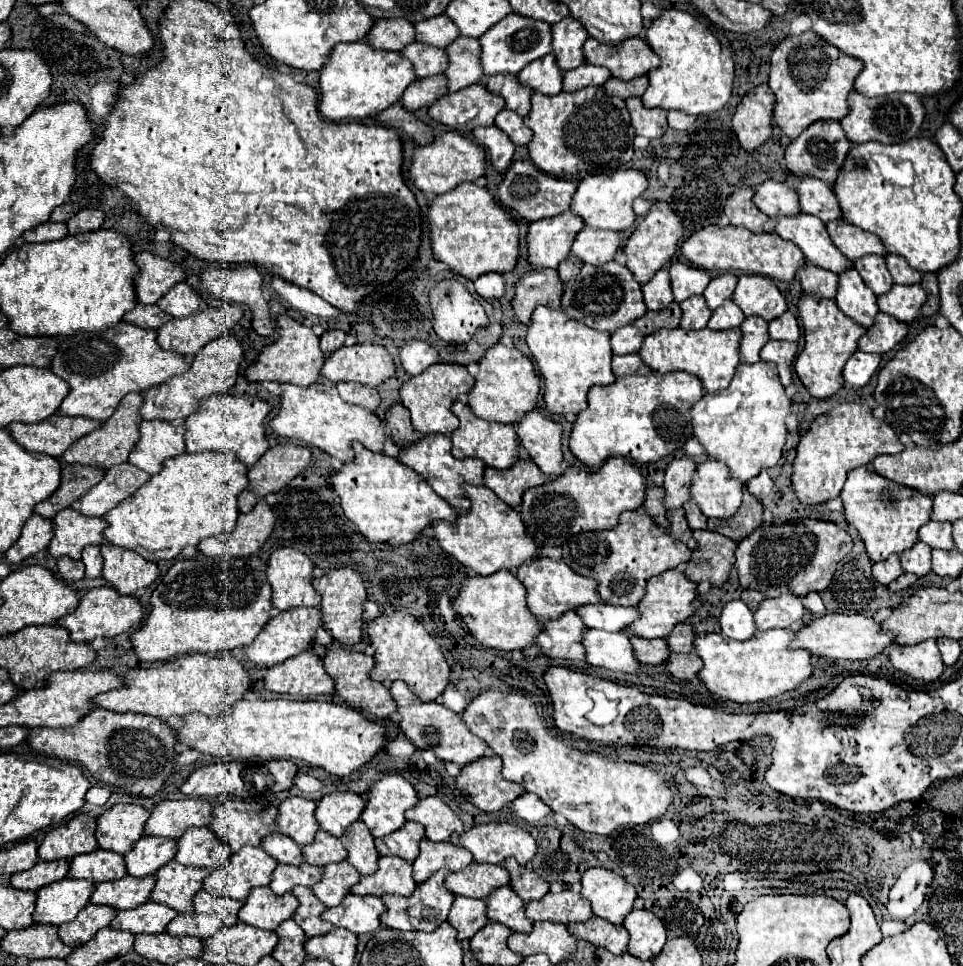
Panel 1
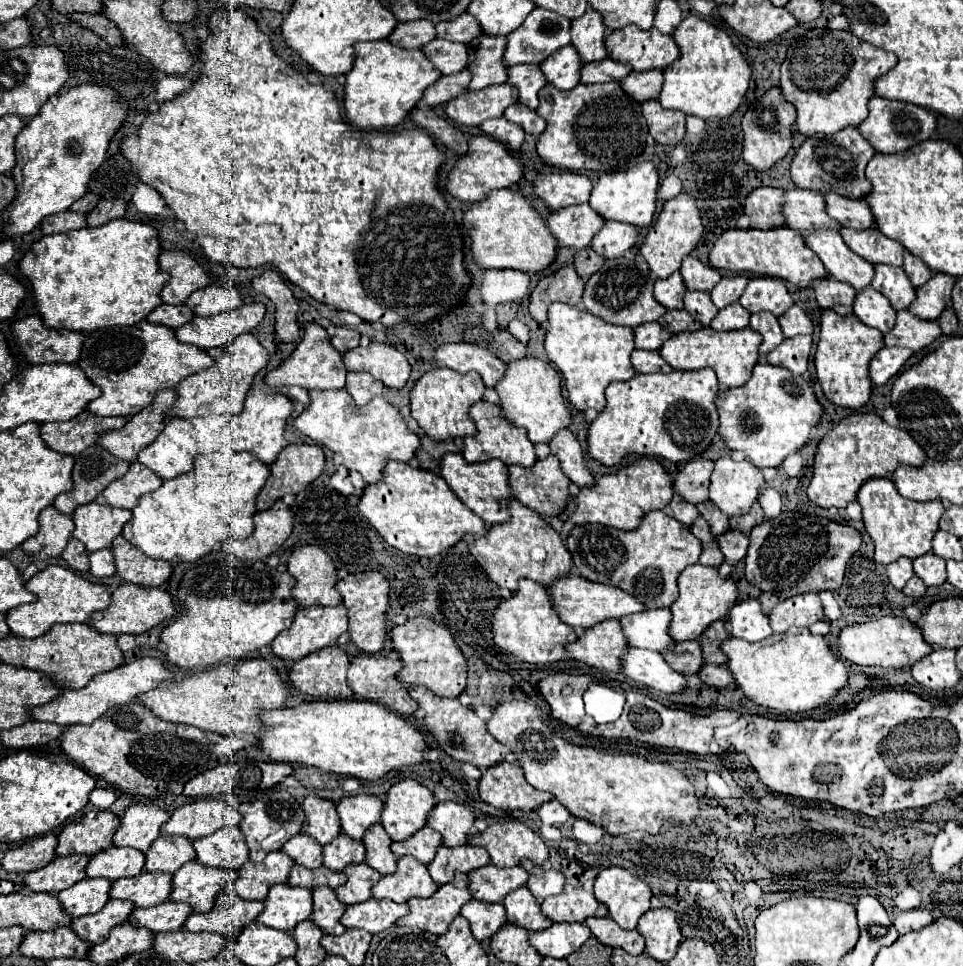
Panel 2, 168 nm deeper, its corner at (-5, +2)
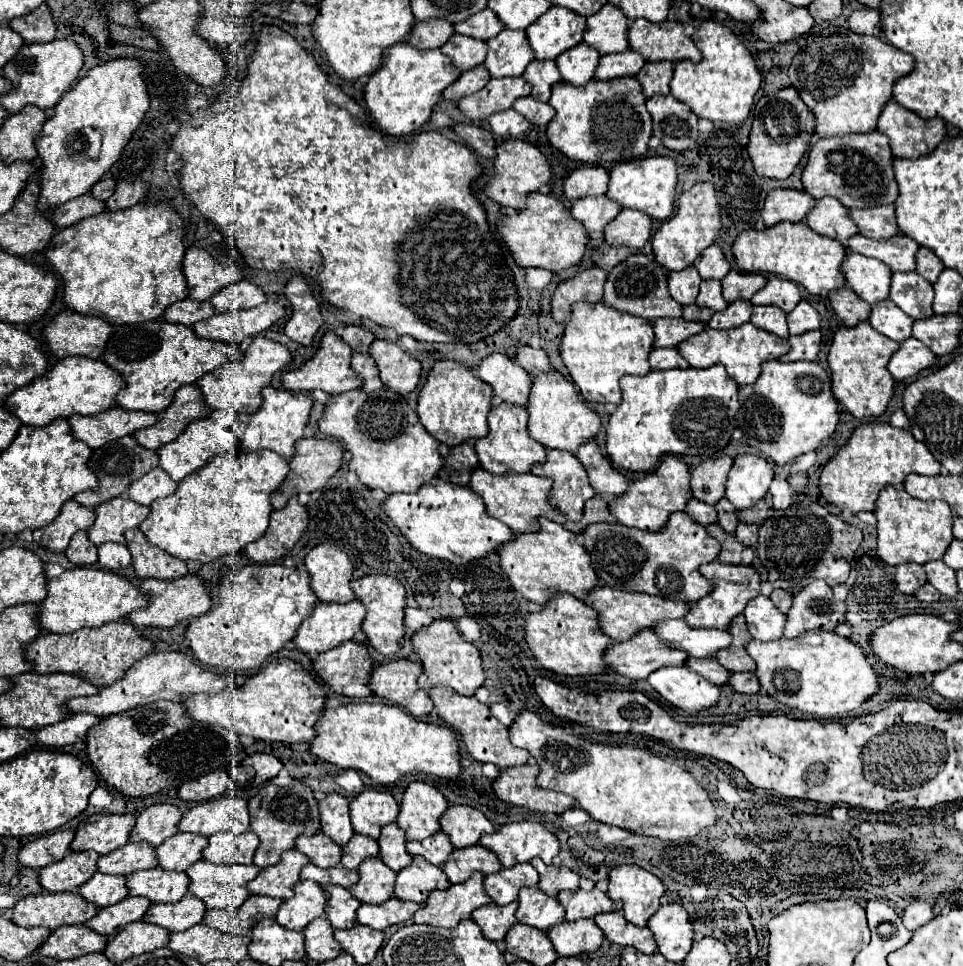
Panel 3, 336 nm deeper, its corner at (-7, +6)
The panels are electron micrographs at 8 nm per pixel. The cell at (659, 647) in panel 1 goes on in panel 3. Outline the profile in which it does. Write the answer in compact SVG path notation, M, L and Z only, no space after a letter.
M689 657L685 665L687 665L691 671L697 671L699 675L707 677L707 679L709 679L711 683L715 683L715 685L727 685L729 675L731 675L715 657L705 657L705 659Z

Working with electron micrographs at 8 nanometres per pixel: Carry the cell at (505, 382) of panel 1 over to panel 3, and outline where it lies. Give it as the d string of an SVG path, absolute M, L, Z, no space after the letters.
M539 373L533 379L527 411L529 435L543 443L547 449L559 449L575 455L581 443L595 439L601 431L601 417L587 407L585 399L579 397L575 383L567 381L561 373Z

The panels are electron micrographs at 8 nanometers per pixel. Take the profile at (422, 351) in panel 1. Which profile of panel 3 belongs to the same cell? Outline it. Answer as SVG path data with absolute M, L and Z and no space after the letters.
M493 353L485 357L475 369L475 375L489 383L493 387L493 393L505 403L519 407L527 405L529 385L533 385L533 377L507 355Z

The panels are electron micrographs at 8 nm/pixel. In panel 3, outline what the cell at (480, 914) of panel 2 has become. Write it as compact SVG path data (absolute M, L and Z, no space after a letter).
M513 901L505 907L489 903L473 913L473 921L483 929L483 935L489 941L501 941L501 939L505 939L511 925L517 923L515 911L517 911L517 901Z

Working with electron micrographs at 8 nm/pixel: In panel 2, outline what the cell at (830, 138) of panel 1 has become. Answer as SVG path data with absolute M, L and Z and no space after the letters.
M851 125L831 137L827 135L807 137L791 161L791 179L801 189L813 189L821 193L835 191L851 199L865 197L867 191L871 189L871 183L865 177L865 165L869 163L873 153L875 149L869 145L869 141L863 139L857 127Z

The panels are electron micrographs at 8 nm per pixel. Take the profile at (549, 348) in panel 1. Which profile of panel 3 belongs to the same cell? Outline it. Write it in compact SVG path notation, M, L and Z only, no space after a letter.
M577 303L573 305L573 315L565 329L561 357L585 401L619 405L619 379L623 375L647 375L651 371L649 353L653 349L653 341L655 333L651 321L621 313L605 303Z

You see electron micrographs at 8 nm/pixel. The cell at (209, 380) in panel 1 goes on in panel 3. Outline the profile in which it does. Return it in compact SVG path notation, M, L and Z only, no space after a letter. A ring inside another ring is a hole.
M255 337L245 353L245 361L221 365L215 369L215 373L207 373L205 377L201 377L197 381L199 389L205 395L205 403L211 405L211 413L207 415L209 419L213 419L211 433L223 437L221 453L229 453L229 451L248 453L242 451L241 441L239 441L241 437L237 436L237 433L245 433L245 422L241 415L255 413L261 407L261 403L263 403L261 389L271 383L271 379L277 371L283 371L285 367L289 367L291 361L293 361L293 357L285 345L275 343L267 337ZM227 445L229 445L229 449L227 449Z

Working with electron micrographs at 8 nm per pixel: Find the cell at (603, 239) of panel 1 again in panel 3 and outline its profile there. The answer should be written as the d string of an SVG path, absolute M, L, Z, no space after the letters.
M623 209L607 227L605 243L627 245L629 249L641 249L651 237L653 221L647 213L637 209Z

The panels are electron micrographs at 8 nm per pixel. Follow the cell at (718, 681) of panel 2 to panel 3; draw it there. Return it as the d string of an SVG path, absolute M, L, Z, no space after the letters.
M731 673L731 689L737 693L747 693L747 695L757 695L761 685L757 681L755 673Z

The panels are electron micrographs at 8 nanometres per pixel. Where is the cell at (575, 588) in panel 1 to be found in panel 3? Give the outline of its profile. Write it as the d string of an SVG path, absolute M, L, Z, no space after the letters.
M597 587L587 595L587 605L591 605L599 613L599 625L603 633L607 633L613 641L627 641L641 629L651 629L659 621L667 619L681 619L689 613L689 605L683 601L669 601L661 597L651 597L647 593L631 593L619 591L611 587Z

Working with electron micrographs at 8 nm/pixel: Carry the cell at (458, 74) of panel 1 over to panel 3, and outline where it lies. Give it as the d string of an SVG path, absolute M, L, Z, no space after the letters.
M501 31L497 37L487 41L489 53L485 59L485 67L489 69L493 79L499 77L519 77L525 67L535 59L533 49L529 49L529 41L525 31Z

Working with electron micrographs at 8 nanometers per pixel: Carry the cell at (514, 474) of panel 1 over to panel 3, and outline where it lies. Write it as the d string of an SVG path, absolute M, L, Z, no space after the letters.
M549 449L547 463L535 465L531 469L533 475L553 479L551 501L553 505L565 513L567 519L577 521L583 515L583 505L587 499L595 495L593 487L589 485L589 477L581 461L565 451Z

